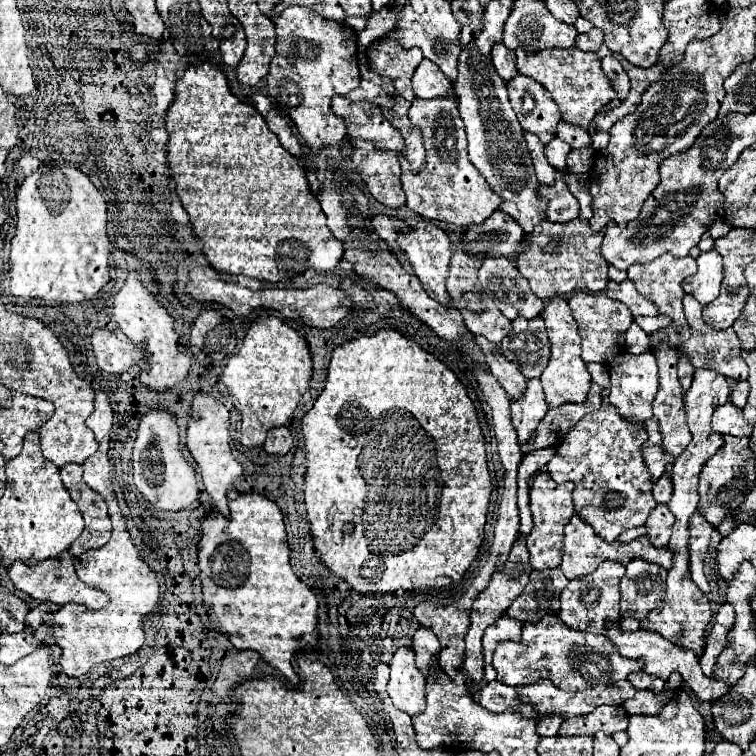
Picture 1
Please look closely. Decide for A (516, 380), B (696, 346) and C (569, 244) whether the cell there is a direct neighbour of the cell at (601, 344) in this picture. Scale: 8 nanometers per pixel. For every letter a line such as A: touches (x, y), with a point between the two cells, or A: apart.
A: apart
B: apart
C: touches (584, 291)

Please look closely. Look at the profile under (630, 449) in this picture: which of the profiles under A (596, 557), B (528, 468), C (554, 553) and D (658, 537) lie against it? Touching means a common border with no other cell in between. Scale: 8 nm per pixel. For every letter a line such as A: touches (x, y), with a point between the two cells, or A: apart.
A: touches (594, 530)
B: touches (552, 457)
C: touches (562, 483)
D: touches (650, 513)

